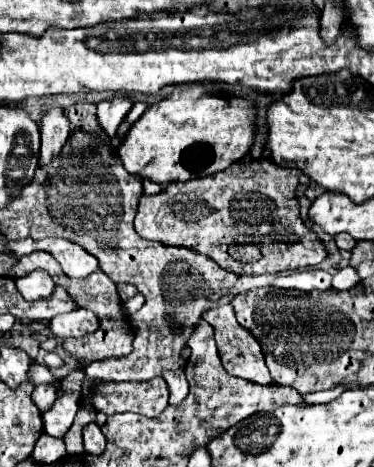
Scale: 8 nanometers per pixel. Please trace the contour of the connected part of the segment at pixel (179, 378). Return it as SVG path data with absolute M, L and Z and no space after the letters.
M163 371L161 377L167 383L169 389L169 405L179 405L187 397L187 377L185 371Z

